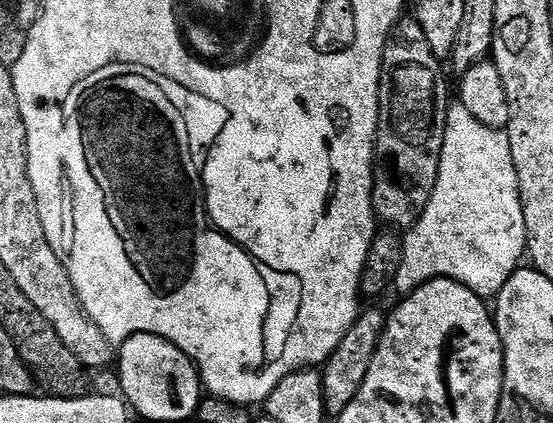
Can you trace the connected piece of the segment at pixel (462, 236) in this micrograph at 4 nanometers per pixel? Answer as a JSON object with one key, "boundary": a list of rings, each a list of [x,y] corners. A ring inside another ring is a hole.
{"boundary":[[[459,102],[450,103],[435,190],[417,223],[404,233],[403,262],[399,262],[393,288],[401,294],[408,294],[427,282],[447,278],[457,280],[477,296],[496,298],[499,290],[507,286],[507,278],[522,267],[527,256],[526,238],[519,174],[515,174],[515,158],[511,158],[508,131],[485,126],[475,118],[475,114],[471,114],[471,110],[467,110],[467,106]]]}

